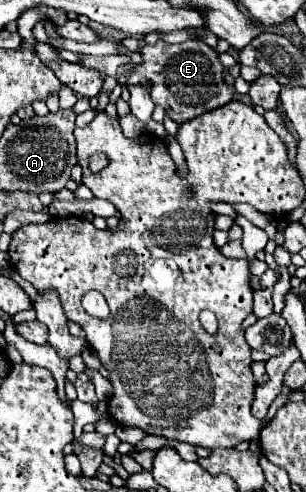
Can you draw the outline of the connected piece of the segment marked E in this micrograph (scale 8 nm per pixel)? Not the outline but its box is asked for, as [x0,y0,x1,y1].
[127,40,233,124]

